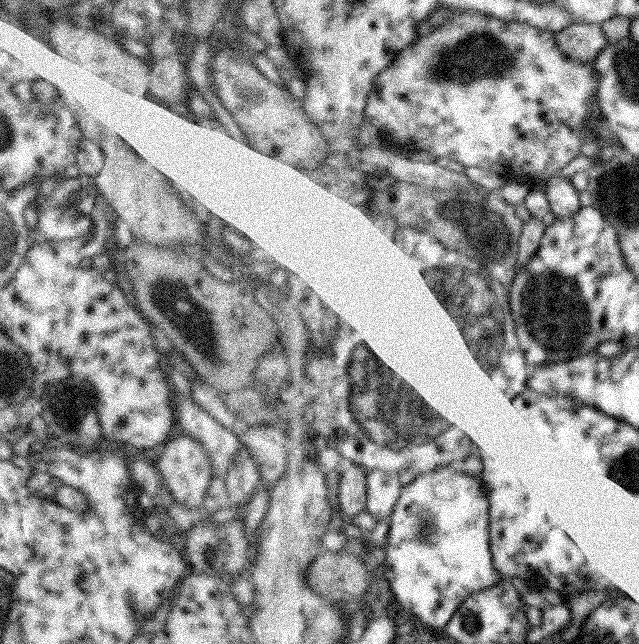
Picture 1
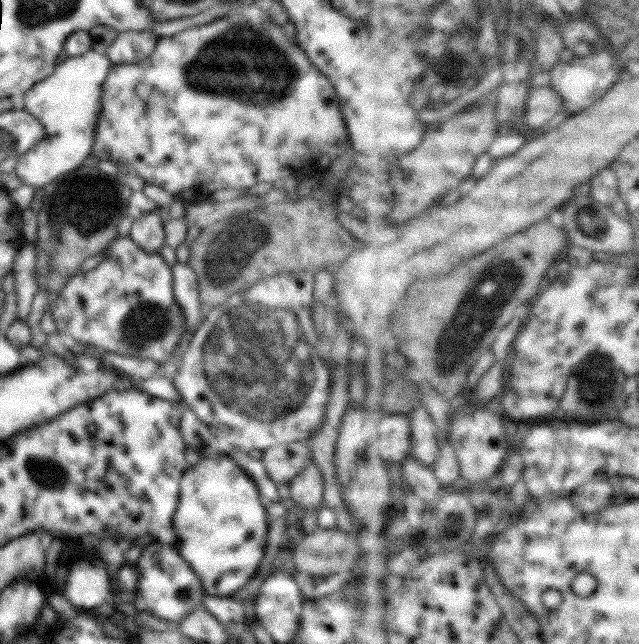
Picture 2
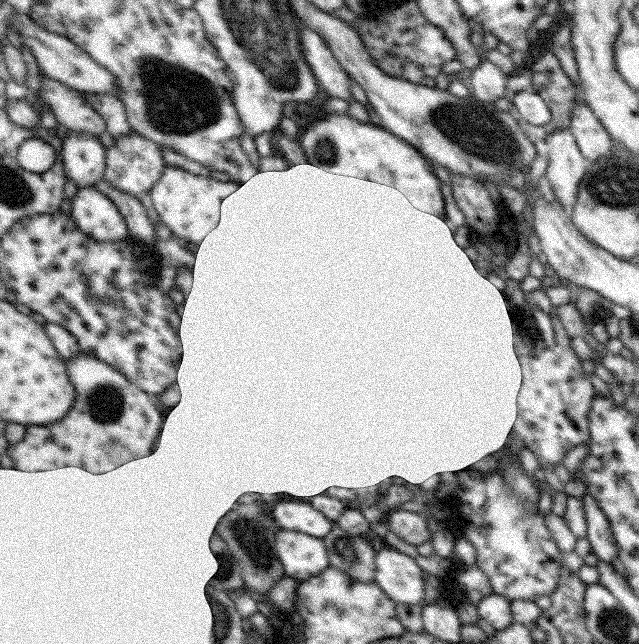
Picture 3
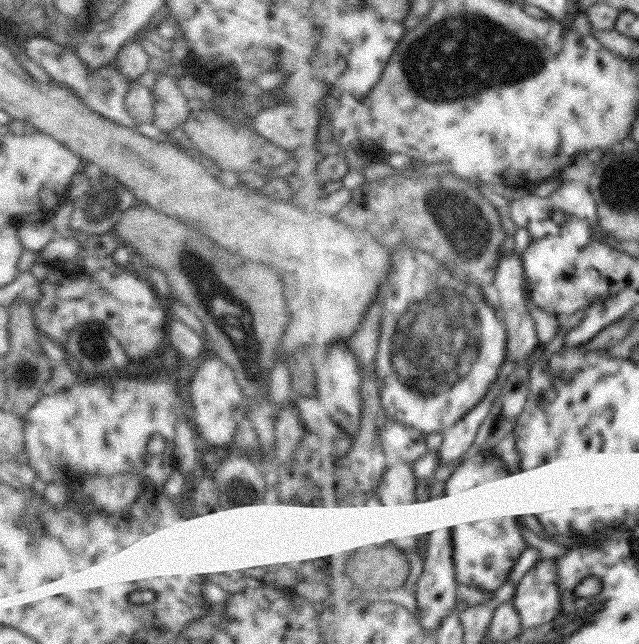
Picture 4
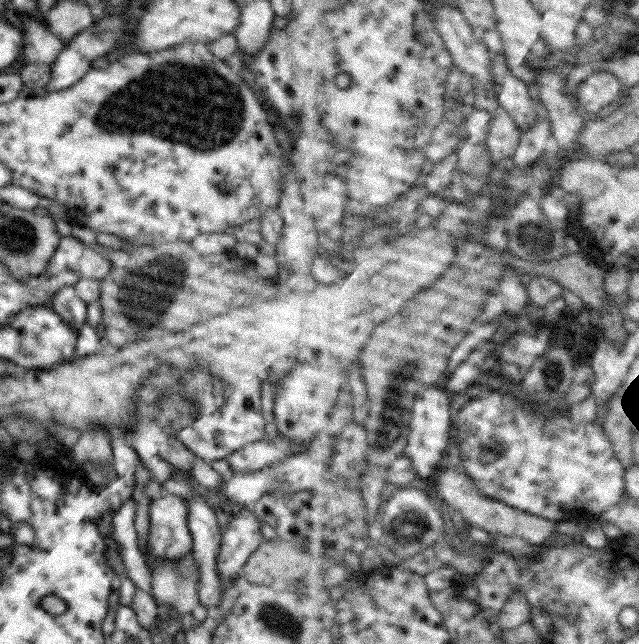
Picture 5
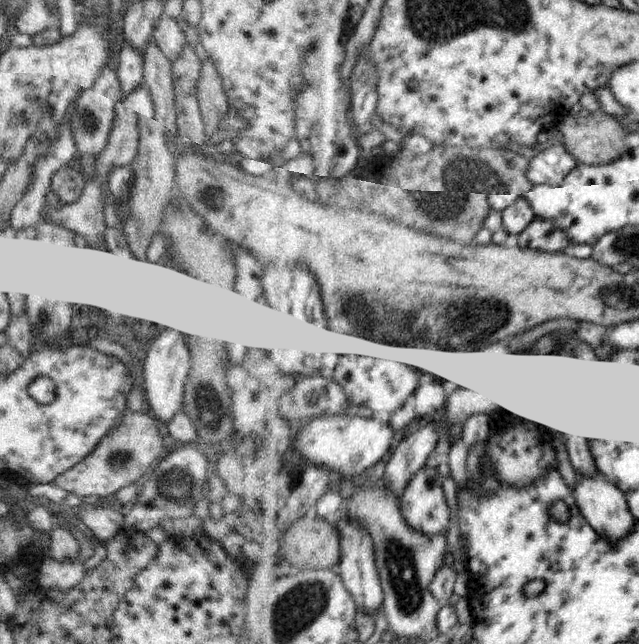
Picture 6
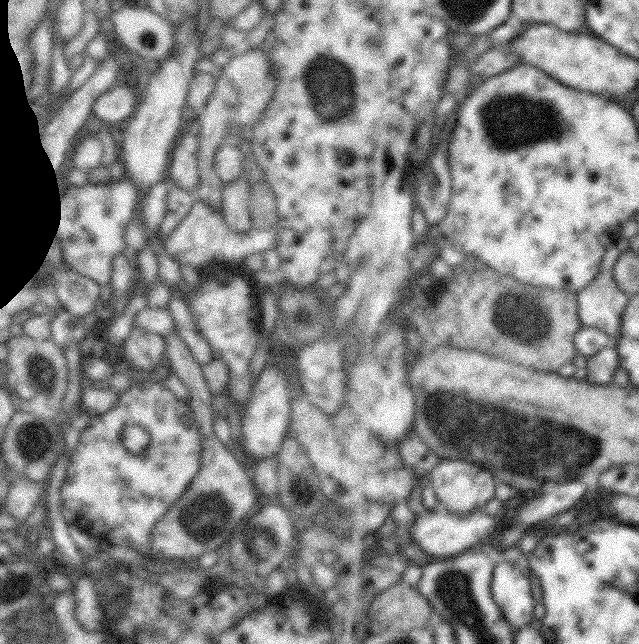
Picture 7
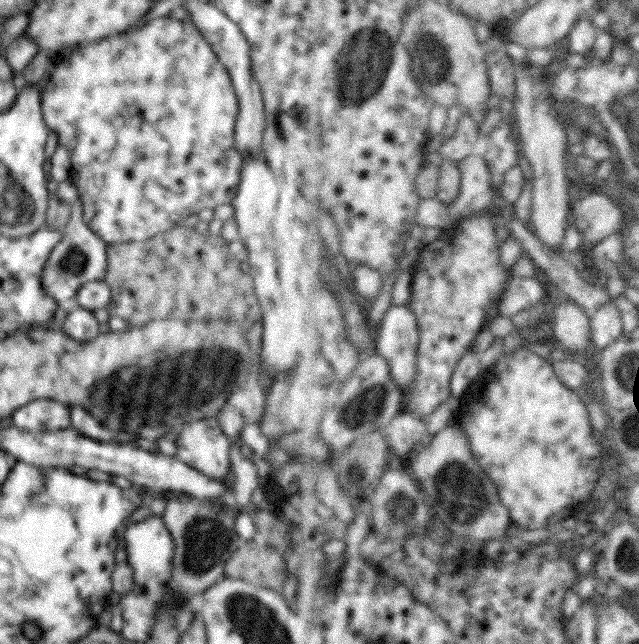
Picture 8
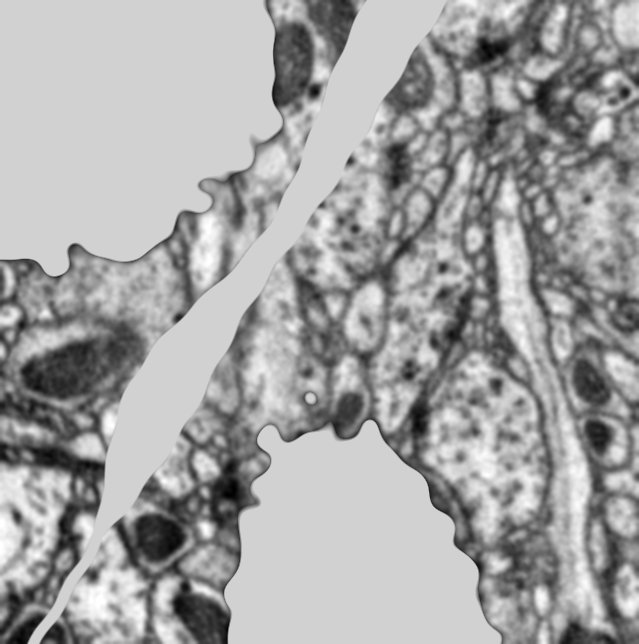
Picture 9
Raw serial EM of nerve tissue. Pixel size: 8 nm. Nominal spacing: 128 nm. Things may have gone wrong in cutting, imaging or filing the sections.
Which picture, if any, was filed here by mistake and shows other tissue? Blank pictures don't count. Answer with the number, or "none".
3

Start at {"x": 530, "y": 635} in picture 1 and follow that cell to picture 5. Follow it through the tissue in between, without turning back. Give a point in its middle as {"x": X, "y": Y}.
{"x": 12, "y": 643}

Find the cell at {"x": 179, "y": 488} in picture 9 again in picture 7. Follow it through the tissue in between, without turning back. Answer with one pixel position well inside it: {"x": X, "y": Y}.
{"x": 462, "y": 487}

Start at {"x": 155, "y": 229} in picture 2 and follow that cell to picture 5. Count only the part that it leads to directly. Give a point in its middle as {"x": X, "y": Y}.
{"x": 68, "y": 304}

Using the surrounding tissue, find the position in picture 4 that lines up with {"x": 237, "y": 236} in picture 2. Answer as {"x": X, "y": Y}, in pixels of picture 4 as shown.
{"x": 448, "y": 208}

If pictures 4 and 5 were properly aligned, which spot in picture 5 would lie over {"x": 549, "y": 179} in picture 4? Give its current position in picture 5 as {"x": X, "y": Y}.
{"x": 94, "y": 231}

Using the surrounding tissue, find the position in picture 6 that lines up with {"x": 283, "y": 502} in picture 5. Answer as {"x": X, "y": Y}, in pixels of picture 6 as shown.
{"x": 307, "y": 469}

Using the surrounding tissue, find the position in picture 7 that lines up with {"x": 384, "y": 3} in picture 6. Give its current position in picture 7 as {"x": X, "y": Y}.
{"x": 442, "y": 121}

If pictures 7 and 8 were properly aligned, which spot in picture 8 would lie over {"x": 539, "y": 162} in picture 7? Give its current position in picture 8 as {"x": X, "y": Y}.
{"x": 153, "y": 114}

